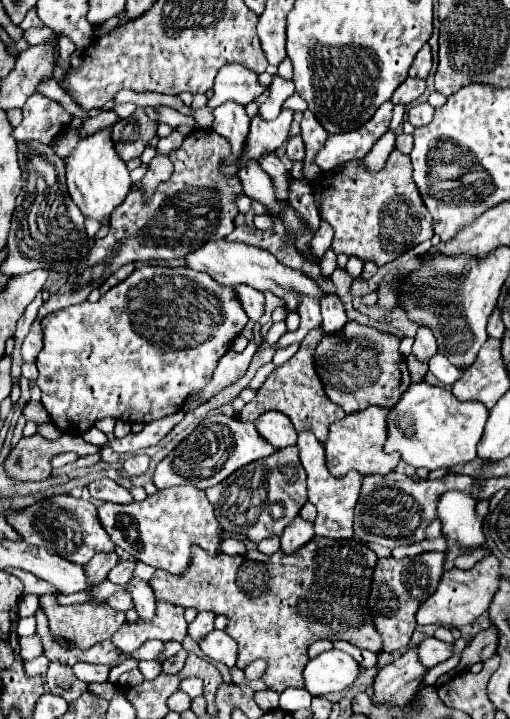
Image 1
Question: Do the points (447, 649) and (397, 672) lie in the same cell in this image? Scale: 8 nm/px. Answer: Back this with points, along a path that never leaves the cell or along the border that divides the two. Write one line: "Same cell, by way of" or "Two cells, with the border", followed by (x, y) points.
Two cells, with the border (418, 646), (419, 660), (421, 660), (421, 662), (429, 669)

